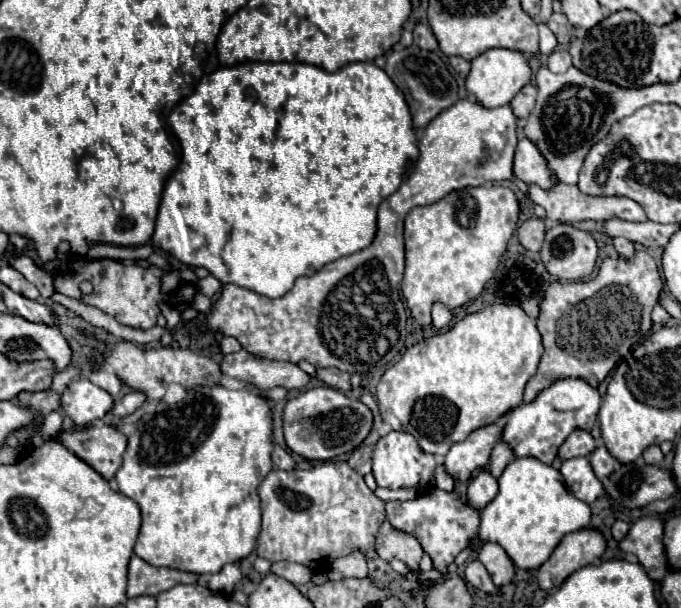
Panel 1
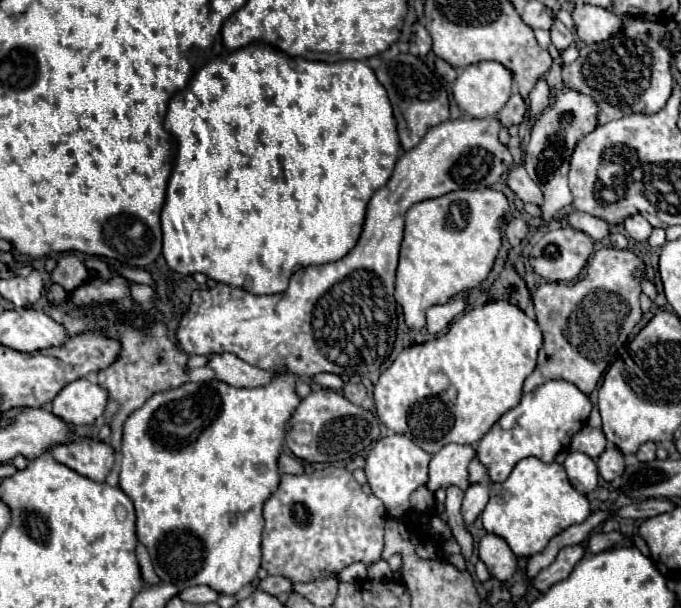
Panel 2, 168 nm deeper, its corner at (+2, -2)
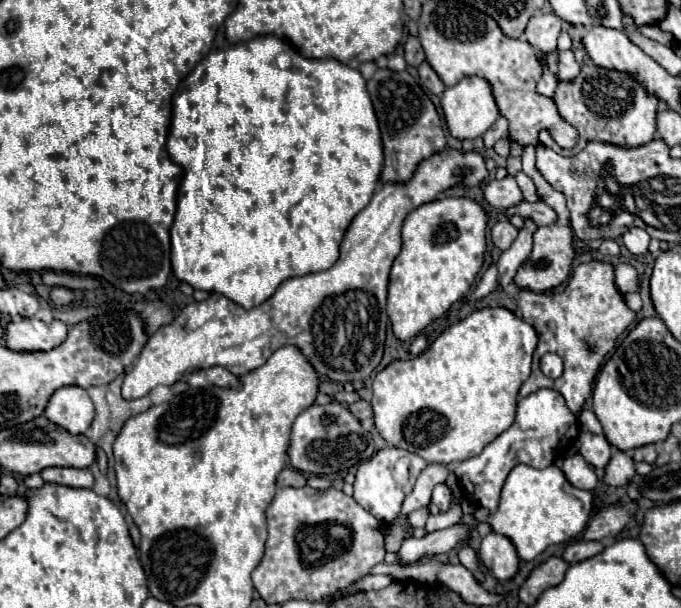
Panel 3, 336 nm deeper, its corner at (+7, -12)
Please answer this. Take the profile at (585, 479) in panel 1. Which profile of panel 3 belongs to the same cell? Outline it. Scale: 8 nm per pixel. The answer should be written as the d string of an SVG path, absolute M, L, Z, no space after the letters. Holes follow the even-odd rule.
M573 454L573 456L565 458L561 470L565 472L567 480L569 480L575 488L581 488L581 490L591 492L591 490L597 486L597 476L595 476L593 468L591 468L579 454Z

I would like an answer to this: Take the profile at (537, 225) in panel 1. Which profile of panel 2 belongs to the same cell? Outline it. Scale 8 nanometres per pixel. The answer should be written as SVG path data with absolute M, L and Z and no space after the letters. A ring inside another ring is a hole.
M512 218L506 222L506 236L512 246L520 246L528 236L528 224L522 218Z

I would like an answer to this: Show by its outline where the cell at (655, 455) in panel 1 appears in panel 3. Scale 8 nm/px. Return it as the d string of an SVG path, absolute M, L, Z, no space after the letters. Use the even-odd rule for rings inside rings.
M647 444L647 446L641 446L637 450L633 450L633 460L635 462L647 462L647 464L653 464L657 454L655 454L655 446L653 444Z

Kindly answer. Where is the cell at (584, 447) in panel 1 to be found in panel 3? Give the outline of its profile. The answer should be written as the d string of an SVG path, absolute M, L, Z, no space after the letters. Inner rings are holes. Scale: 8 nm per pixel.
M581 432L577 440L577 452L585 458L593 468L605 468L611 458L611 444L605 436L597 436L591 432Z

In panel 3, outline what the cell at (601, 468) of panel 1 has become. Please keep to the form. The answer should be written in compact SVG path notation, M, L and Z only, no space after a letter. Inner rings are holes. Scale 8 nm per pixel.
M615 450L607 468L605 468L603 482L607 486L627 486L629 478L635 476L635 462L631 460L631 474L629 474L629 460L631 460L631 456L627 452Z

